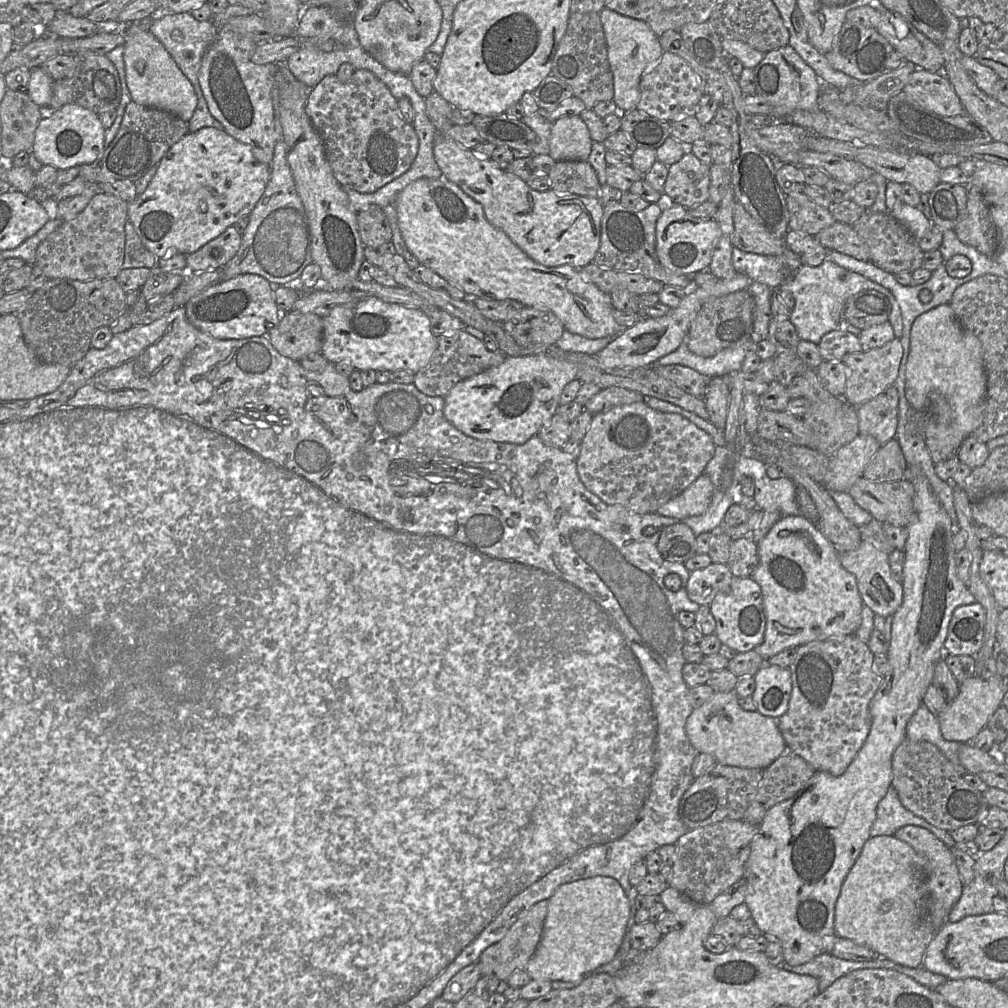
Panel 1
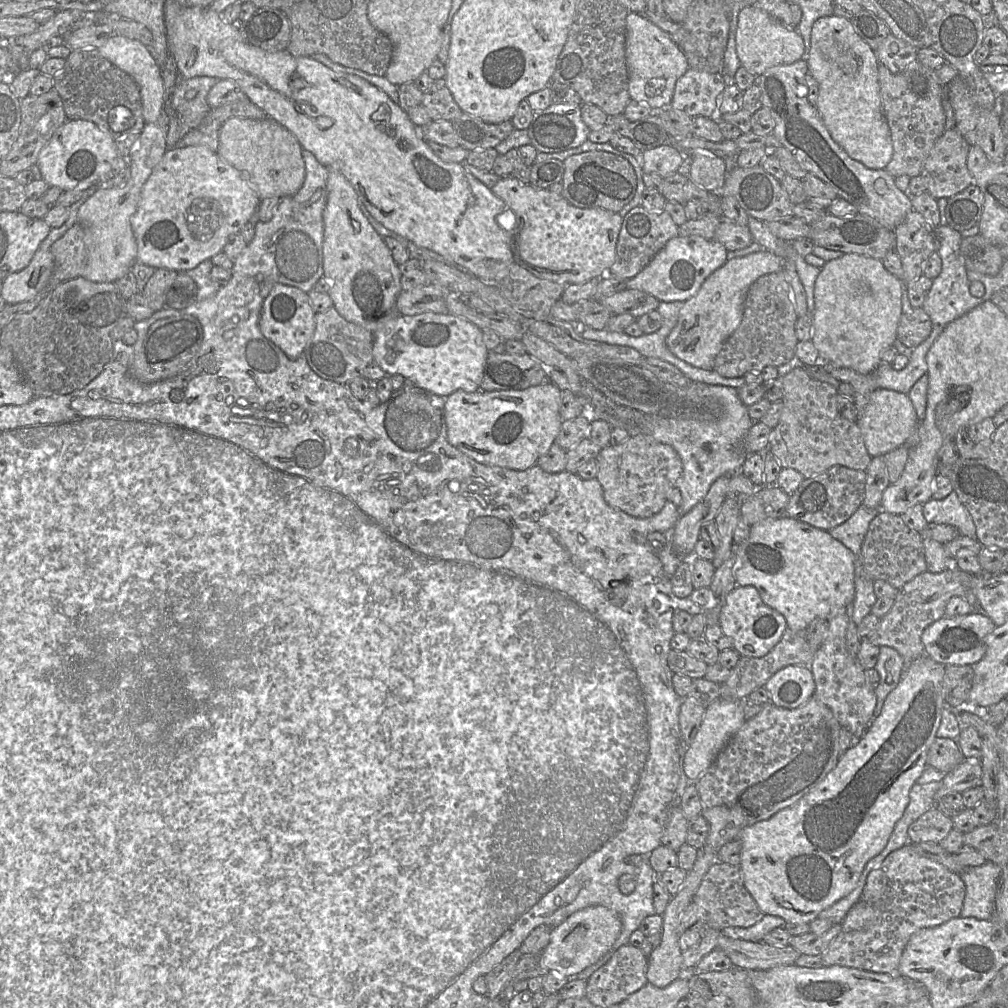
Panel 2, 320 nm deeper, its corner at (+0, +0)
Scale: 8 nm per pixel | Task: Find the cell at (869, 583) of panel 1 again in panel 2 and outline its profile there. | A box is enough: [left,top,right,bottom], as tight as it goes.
[923,606,996,665]

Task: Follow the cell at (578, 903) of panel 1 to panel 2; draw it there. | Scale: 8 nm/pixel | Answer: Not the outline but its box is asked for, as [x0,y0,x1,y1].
[541,905,621,977]

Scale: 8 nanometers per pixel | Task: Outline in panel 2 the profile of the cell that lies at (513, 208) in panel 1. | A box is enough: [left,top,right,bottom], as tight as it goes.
[490,178,623,284]

